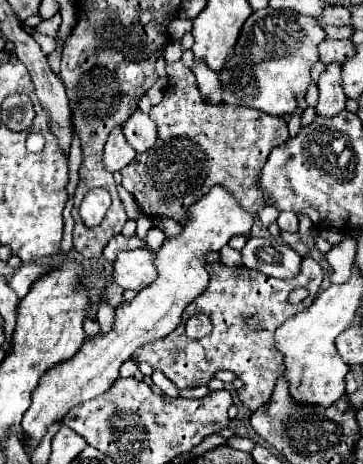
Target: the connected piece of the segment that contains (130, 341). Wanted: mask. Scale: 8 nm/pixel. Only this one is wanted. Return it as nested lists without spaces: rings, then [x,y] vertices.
[[[213,186],[199,202],[195,202],[187,210],[187,222],[181,224],[181,234],[167,238],[161,250],[155,254],[155,266],[159,276],[147,288],[143,288],[135,300],[121,302],[117,306],[115,324],[109,334],[97,334],[87,338],[71,360],[65,360],[49,370],[33,390],[33,400],[29,410],[23,414],[21,428],[25,430],[27,442],[25,446],[35,448],[47,426],[55,420],[63,420],[63,416],[77,404],[97,398],[107,392],[111,384],[119,378],[119,368],[125,360],[129,360],[137,348],[155,342],[177,328],[181,322],[183,310],[207,288],[209,274],[205,270],[207,254],[213,250],[221,250],[233,236],[245,236],[253,226],[253,214],[243,210],[233,194],[223,186]]]

